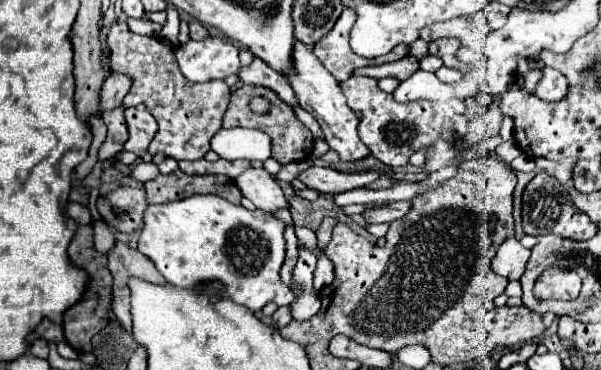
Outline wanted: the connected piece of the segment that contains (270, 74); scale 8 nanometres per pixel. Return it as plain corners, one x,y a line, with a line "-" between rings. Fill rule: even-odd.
254,58
254,62
248,68
240,68
238,76
244,84
256,84
256,86
264,86
264,88
274,90
288,106
300,106
296,94
292,92
290,84
286,80
286,76
272,70
266,62
262,62
258,58

